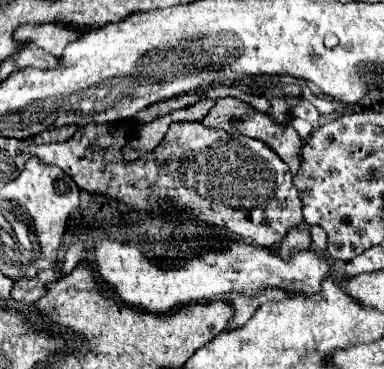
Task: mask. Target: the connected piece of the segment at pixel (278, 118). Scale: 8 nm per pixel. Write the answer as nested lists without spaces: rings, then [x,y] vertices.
[[[276,96],[270,98],[270,108],[268,116],[272,118],[274,124],[288,124],[292,120],[292,108],[300,102],[298,96]]]

